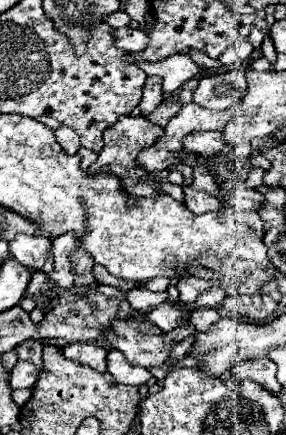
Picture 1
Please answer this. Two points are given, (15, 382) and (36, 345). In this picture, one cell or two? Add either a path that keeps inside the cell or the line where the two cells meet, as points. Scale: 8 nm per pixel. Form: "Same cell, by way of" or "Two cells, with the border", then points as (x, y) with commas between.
Two cells, with the border (19, 359), (21, 361), (31, 362), (32, 364), (35, 364), (35, 367), (37, 368), (38, 380)

